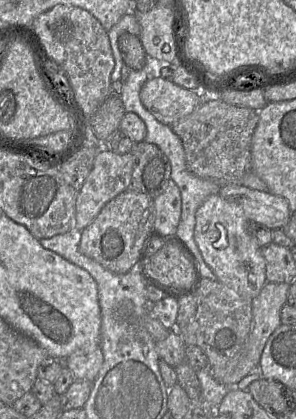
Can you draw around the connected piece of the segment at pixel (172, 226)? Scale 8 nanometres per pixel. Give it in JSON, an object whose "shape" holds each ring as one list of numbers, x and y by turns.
{"shape":[[169,180,166,189,154,200,154,228,163,233,176,233,181,215,181,193,177,184]]}

